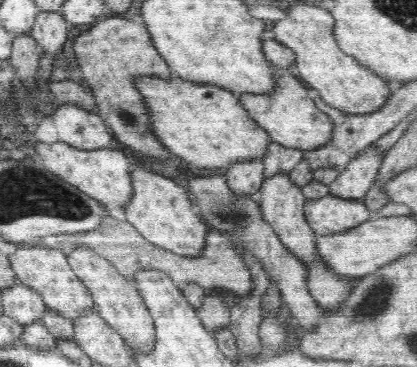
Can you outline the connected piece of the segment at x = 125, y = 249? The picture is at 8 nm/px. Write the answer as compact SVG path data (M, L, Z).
M110 215L102 221L102 224L96 230L88 232L75 232L66 235L50 235L42 238L29 239L27 242L18 243L17 245L30 245L48 248L60 249L64 255L76 247L88 247L98 255L106 258L116 271L129 281L132 282L135 272L143 270L160 270L172 282L181 289L188 283L199 284L204 290L227 290L233 300L244 298L253 287L251 284L251 272L247 264L244 264L243 256L236 251L234 244L228 240L227 236L220 234L217 230L209 230L205 238L205 245L202 254L198 258L192 256L178 256L160 248L151 242L148 242L128 221L118 221Z

